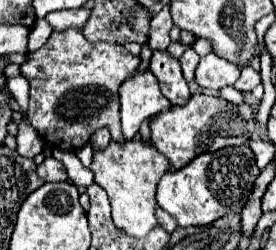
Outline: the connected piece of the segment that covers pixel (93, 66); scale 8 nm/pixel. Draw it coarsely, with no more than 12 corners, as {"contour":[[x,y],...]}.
{"contour":[[54,30],[28,54],[30,124],[76,152],[120,132],[118,88],[140,58]]}

